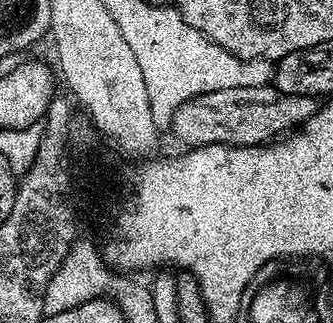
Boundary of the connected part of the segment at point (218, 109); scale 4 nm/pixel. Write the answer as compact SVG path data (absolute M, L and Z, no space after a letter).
M272 83L262 87L232 87L203 93L182 103L172 116L170 133L184 147L194 149L203 145L263 145L304 126L317 108L317 98L286 95L286 91L278 91Z

